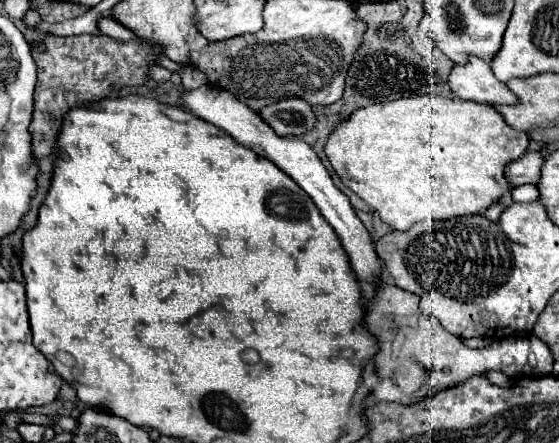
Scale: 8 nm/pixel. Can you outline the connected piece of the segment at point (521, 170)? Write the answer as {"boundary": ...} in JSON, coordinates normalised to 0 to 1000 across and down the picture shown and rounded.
{"boundary":[[[943,343],[928,361],[914,366],[903,379],[903,402],[914,424],[936,415],[957,415],[964,406],[964,370],[971,370],[971,352],[964,343]]]}

